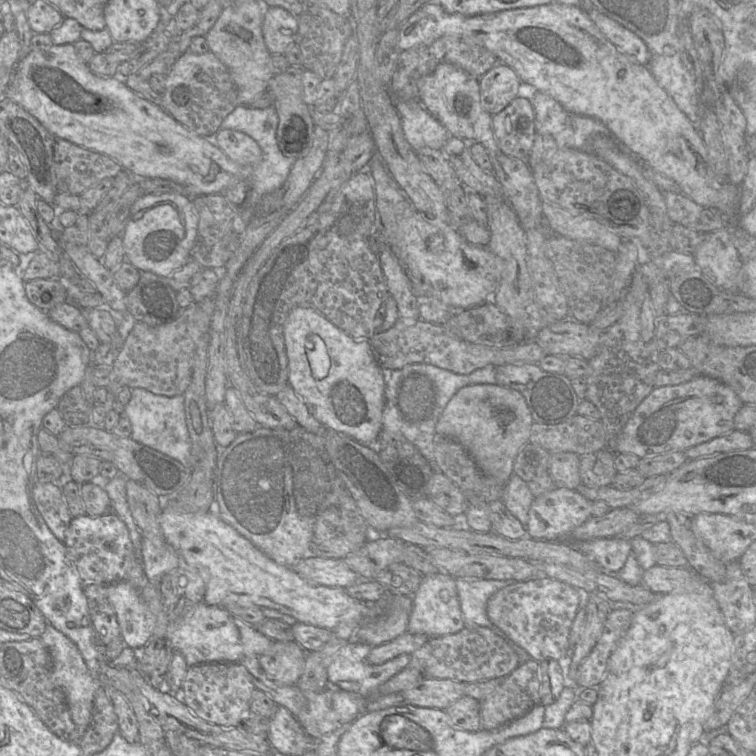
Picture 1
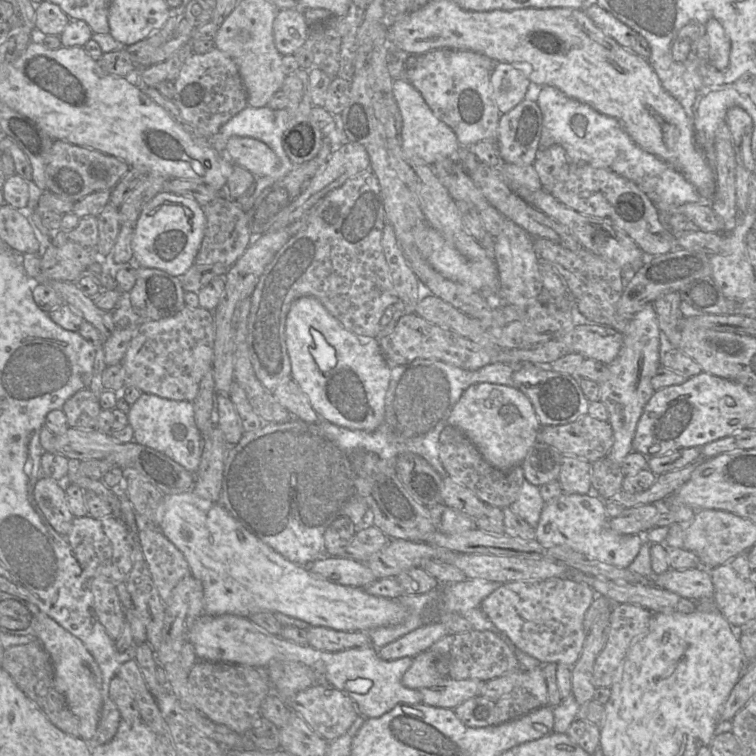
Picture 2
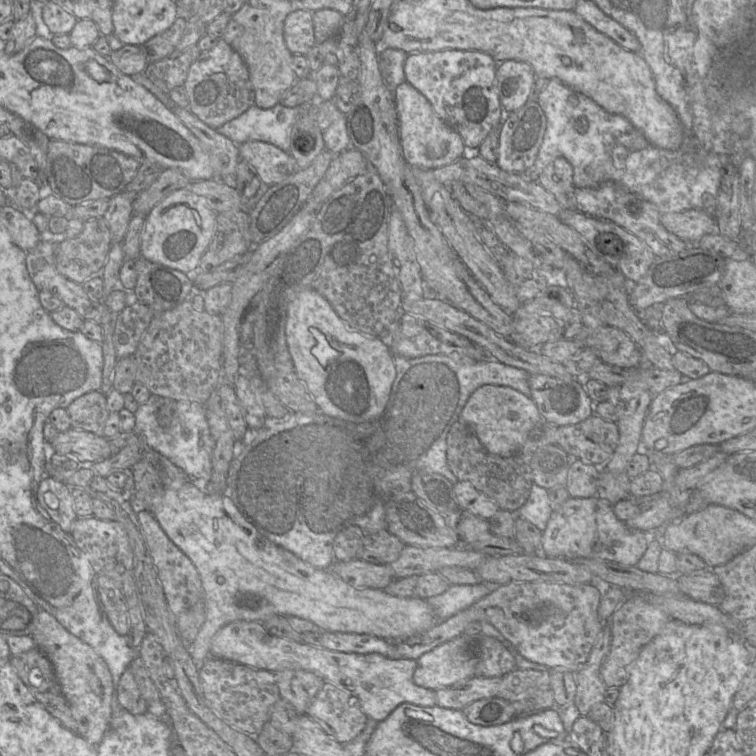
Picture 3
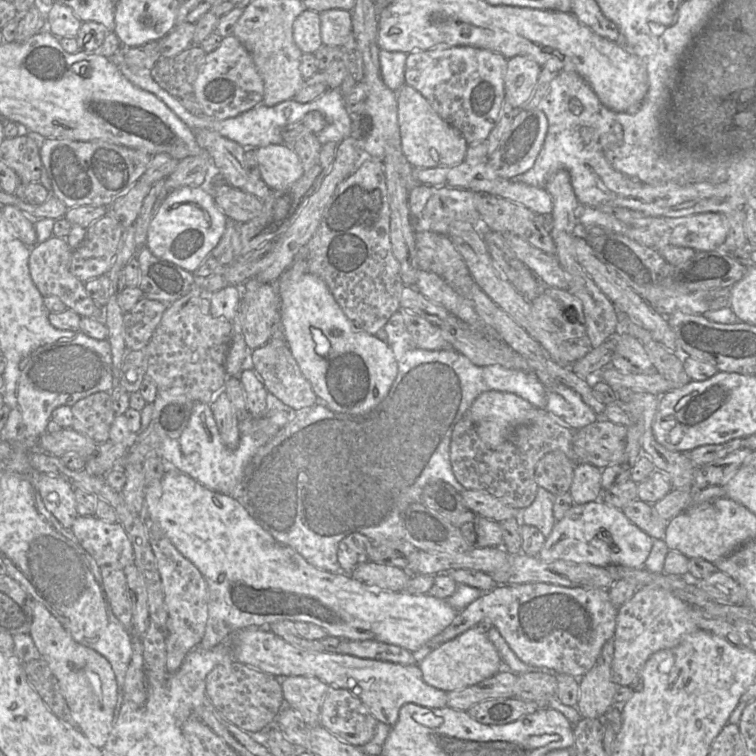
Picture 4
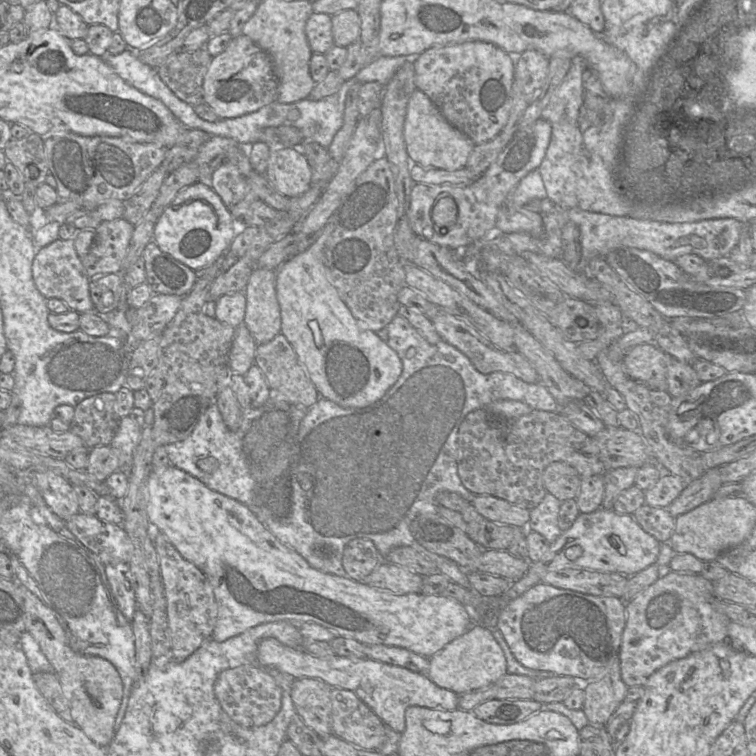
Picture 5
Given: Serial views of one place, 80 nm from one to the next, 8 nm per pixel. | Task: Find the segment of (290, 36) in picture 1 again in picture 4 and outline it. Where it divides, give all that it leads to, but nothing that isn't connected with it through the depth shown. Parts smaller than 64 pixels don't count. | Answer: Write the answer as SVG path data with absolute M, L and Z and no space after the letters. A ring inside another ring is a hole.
M306 9L293 23L293 38L303 53L313 54L322 45L320 15Z

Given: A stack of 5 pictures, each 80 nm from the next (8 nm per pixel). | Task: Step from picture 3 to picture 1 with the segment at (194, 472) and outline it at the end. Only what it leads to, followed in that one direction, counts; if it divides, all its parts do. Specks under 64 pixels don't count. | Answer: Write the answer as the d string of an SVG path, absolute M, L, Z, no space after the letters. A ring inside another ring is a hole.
M142 388L130 389L131 399L124 409L124 414L131 423L130 438L192 468L191 440L186 425L183 395L167 397Z

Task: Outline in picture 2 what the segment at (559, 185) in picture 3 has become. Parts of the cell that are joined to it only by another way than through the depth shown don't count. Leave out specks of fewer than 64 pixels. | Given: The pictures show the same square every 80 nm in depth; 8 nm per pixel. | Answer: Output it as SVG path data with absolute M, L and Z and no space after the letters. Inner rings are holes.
M554 144L542 151L539 151L538 145L533 167L538 174L542 189L550 193L556 183L567 178L570 160L560 145Z

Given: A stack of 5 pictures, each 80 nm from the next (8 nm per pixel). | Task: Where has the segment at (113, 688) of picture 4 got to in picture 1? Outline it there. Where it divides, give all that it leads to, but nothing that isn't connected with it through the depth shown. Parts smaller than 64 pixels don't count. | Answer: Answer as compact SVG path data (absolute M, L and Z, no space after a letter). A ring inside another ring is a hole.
M47 623L40 640L48 649L53 661L54 681L66 696L71 719L78 732L84 734L88 728L93 709L94 693L99 682L91 675L76 645L64 634Z

